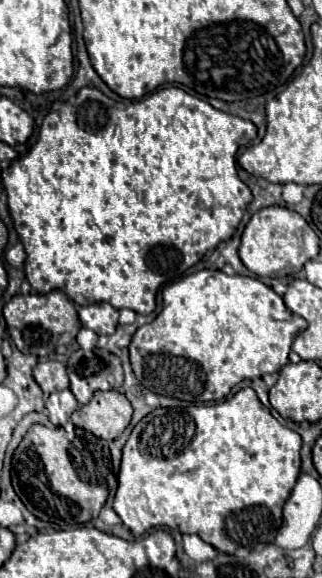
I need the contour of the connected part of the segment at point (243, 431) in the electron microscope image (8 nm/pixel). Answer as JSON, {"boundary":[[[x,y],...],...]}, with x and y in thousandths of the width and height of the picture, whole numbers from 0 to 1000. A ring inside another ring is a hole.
{"boundary":[[[761,670],[748,676],[736,676],[724,687],[668,697],[668,701],[587,701],[587,704],[543,704],[543,708],[481,708],[469,711],[457,721],[444,721],[407,746],[388,773],[382,773],[382,808],[370,815],[370,846],[351,867],[351,881],[357,888],[376,894],[376,901],[401,912],[401,919],[413,922],[413,929],[438,929],[457,922],[457,915],[494,915],[494,912],[519,912],[531,919],[556,919],[556,922],[606,922],[618,926],[637,939],[649,939],[655,946],[668,946],[686,957],[724,960],[736,950],[767,946],[767,950],[792,950],[804,943],[823,939],[848,939],[854,926],[873,912],[873,881],[885,863],[898,860],[904,846],[916,843],[922,829],[929,829],[929,815],[935,815],[935,756],[891,742],[885,735],[873,735],[829,708],[817,708],[811,694],[798,690],[792,676],[780,670]]]}

